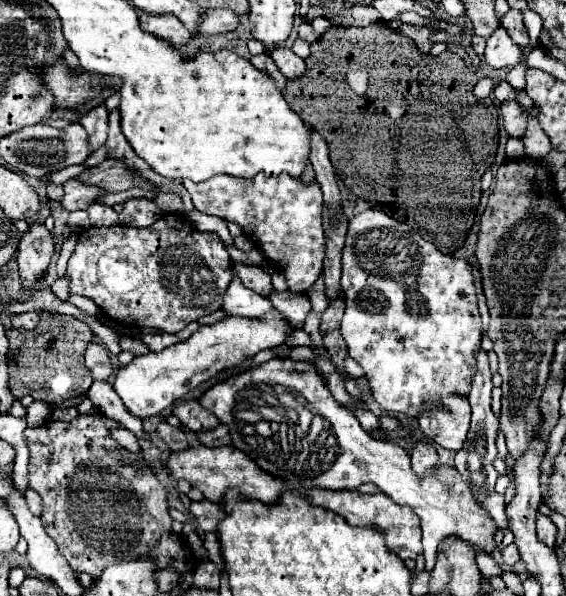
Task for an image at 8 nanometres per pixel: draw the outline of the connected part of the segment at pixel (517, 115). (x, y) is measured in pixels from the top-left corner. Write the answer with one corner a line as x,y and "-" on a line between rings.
513,100
501,102
501,116
505,120
505,128
509,132
509,136
523,136
527,130
527,120
529,114

